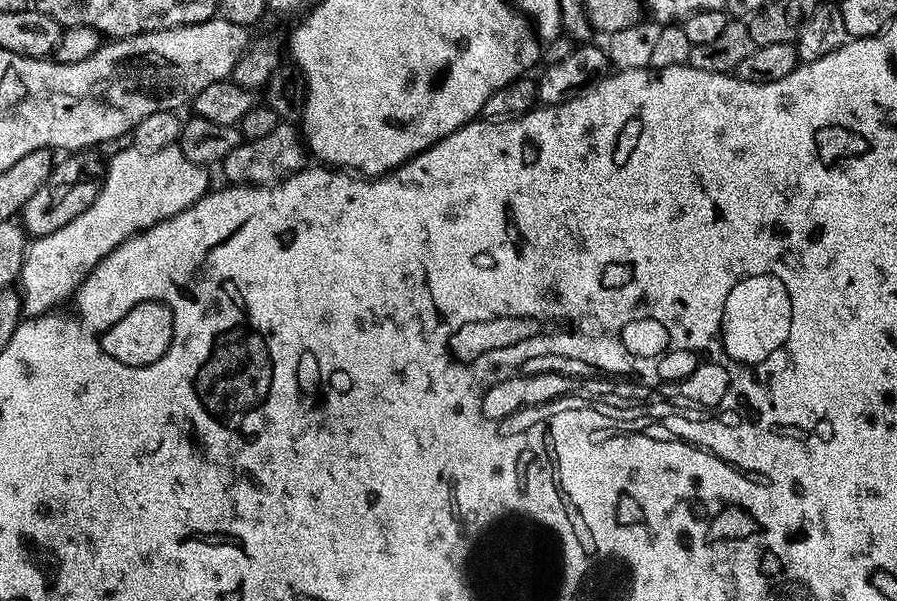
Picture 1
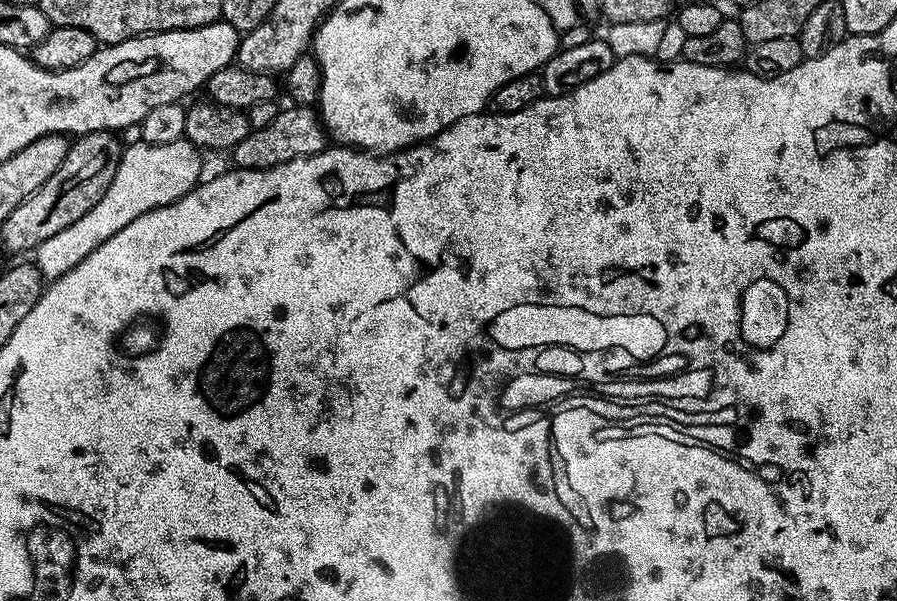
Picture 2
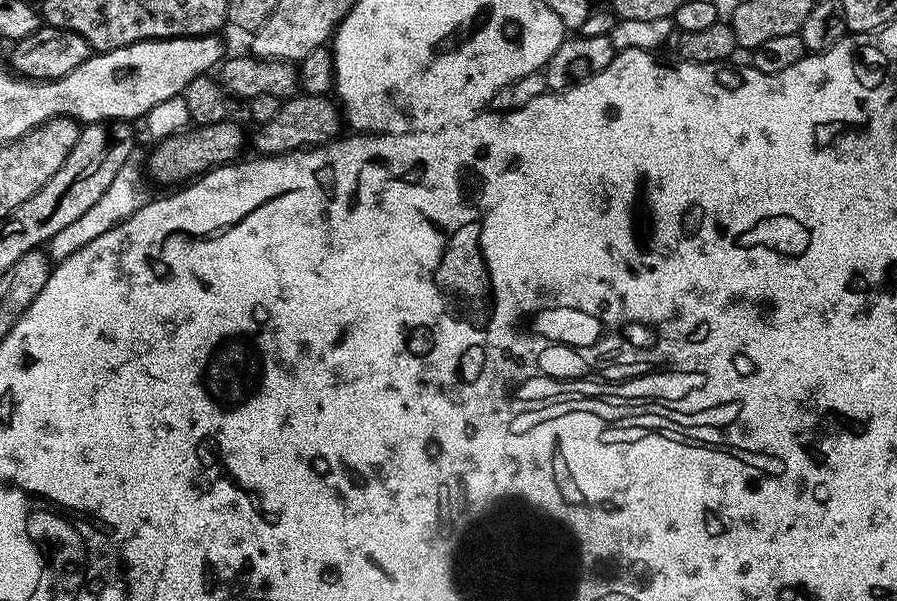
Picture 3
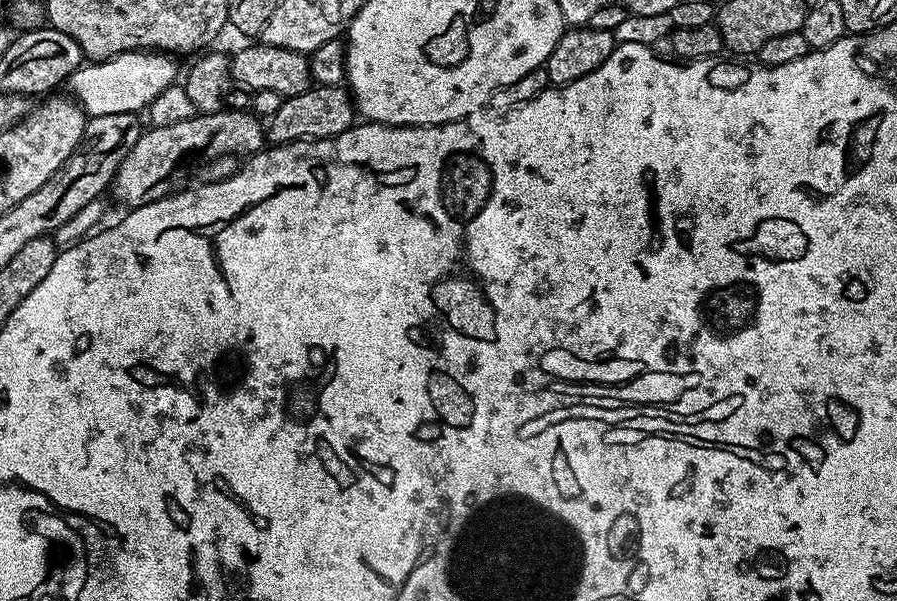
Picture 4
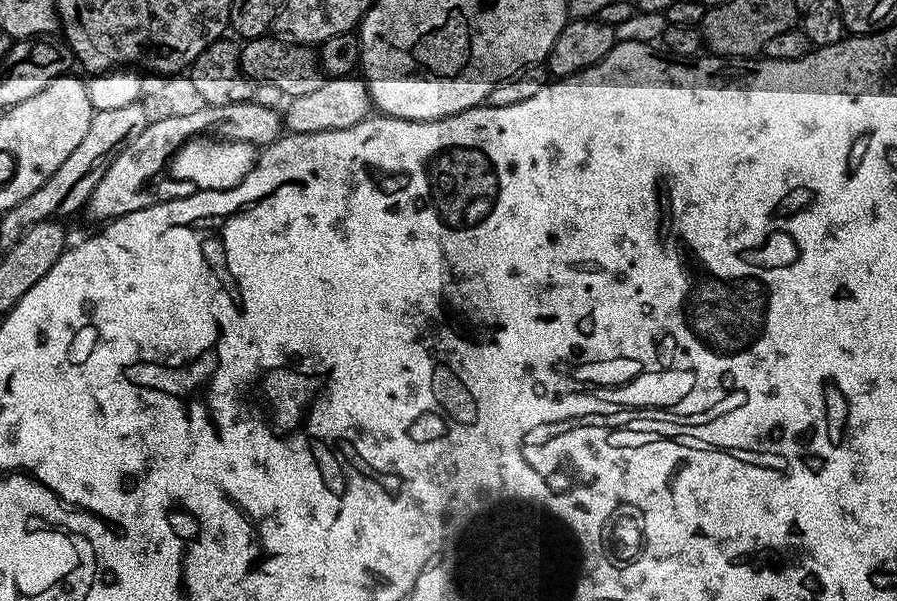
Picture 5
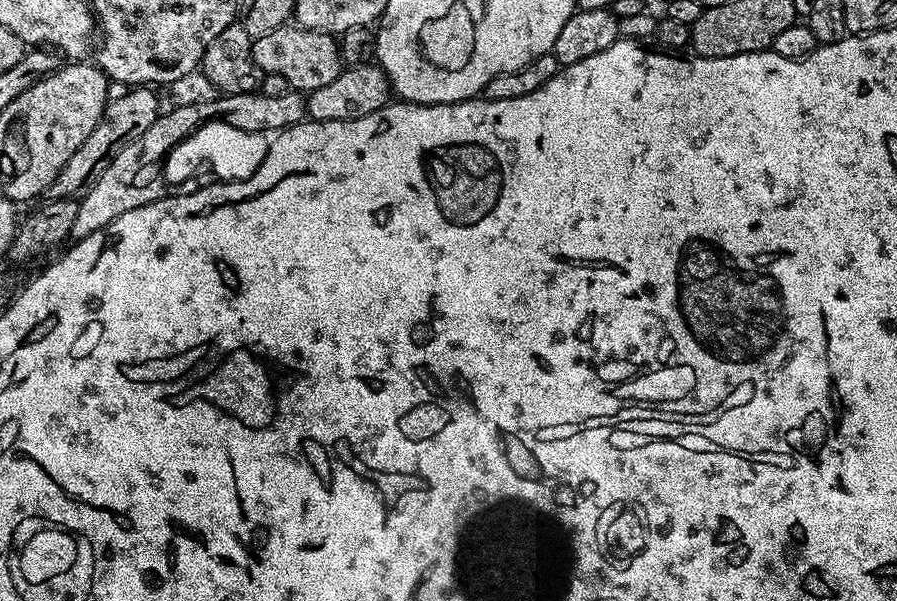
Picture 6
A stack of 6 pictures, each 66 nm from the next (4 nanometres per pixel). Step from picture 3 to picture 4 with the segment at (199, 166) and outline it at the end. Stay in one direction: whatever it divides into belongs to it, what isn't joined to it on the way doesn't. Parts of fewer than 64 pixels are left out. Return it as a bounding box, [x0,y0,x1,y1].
[110,110,266,209]

